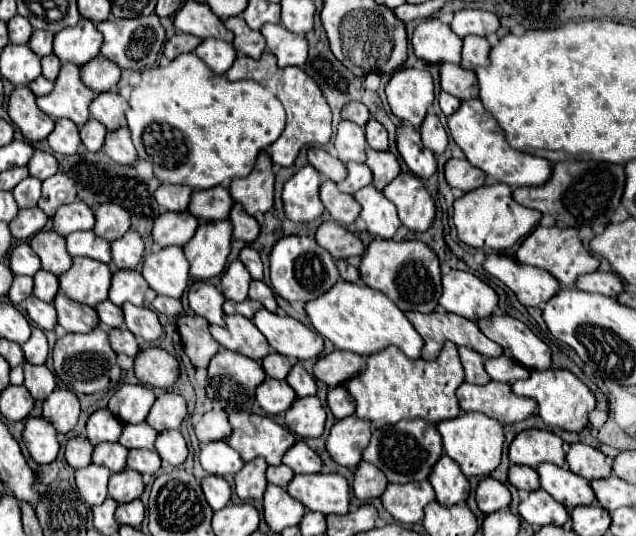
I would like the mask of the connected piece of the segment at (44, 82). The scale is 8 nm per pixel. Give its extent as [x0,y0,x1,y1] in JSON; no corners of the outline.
[29,76,53,96]

